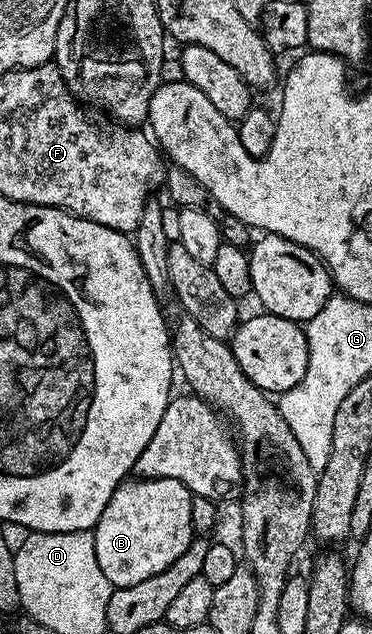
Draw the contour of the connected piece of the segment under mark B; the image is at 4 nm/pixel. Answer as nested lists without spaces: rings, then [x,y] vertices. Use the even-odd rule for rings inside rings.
[[[130,478],[118,485],[104,514],[100,514],[92,531],[95,554],[101,570],[114,588],[132,586],[160,574],[195,540],[192,524],[193,495],[176,478],[144,480]]]

